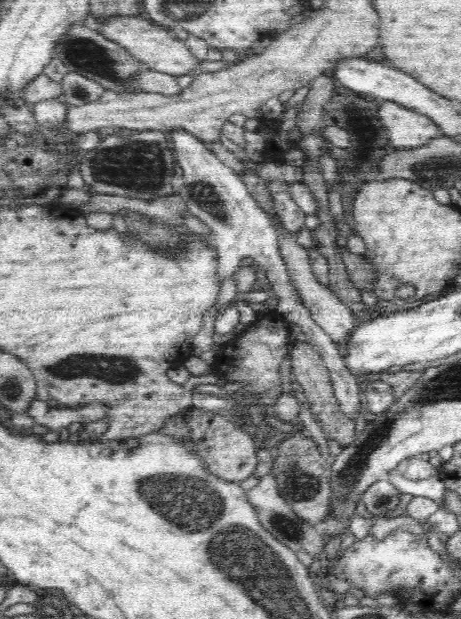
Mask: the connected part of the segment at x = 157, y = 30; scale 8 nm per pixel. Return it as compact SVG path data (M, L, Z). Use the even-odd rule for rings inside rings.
M115 16L115 18L105 18L105 20L86 21L88 25L105 35L109 40L125 47L133 57L144 62L149 69L179 76L188 74L199 63L199 60L191 53L185 41L174 37L170 29L157 23L149 22L147 19L133 16Z

